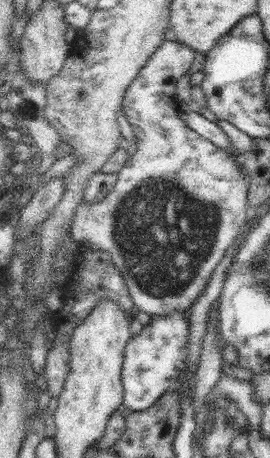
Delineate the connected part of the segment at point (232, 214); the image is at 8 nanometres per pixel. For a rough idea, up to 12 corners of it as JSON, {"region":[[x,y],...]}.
{"region":[[164,40],[121,109],[136,153],[78,245],[129,309],[191,308],[251,214],[234,155],[177,113]]}

